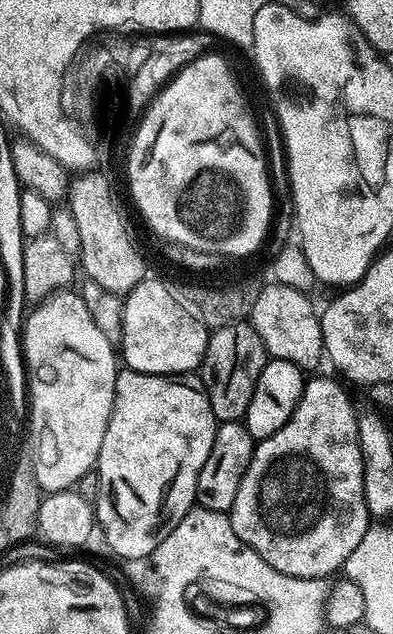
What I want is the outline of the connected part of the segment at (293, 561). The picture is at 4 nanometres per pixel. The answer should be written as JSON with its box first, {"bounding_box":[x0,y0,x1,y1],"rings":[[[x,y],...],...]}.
{"bounding_box":[230,378,370,579],"rings":[[[309,378],[290,421],[286,421],[278,433],[257,442],[230,512],[234,533],[238,533],[238,537],[242,537],[242,541],[262,557],[262,561],[274,565],[278,573],[299,579],[324,579],[335,571],[339,572],[346,557],[354,553],[358,541],[362,541],[370,526],[362,489],[362,453],[356,424],[358,413],[352,409],[348,387],[336,379]]]}

